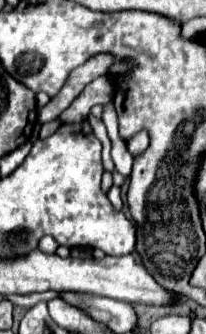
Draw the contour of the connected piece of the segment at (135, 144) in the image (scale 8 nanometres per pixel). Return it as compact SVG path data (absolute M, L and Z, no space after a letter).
M140 131L140 133L136 133L136 135L134 135L134 139L130 137L130 139L126 141L126 149L130 151L130 155L132 155L132 157L142 155L142 153L148 149L148 145L150 145L150 137L148 137L148 133L146 133L146 131Z

